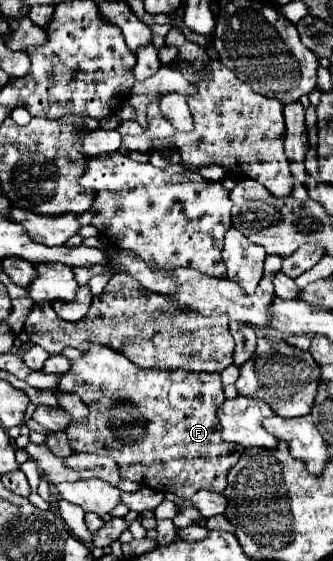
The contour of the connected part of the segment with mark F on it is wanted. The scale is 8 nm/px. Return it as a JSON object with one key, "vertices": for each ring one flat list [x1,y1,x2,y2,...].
{"vertices":[[92,344,90,352,72,362,72,368,62,376,60,388,74,392,90,410,90,420,72,422,66,428,72,452,92,452,110,456,120,468,124,480,138,482,146,488,172,492,182,498,194,496,198,490,224,492,228,470,238,462,244,448,240,444,224,442,220,436,218,406,224,402,220,374,210,372,186,372,186,370,142,370,134,366,120,352,112,352,102,344]]}

